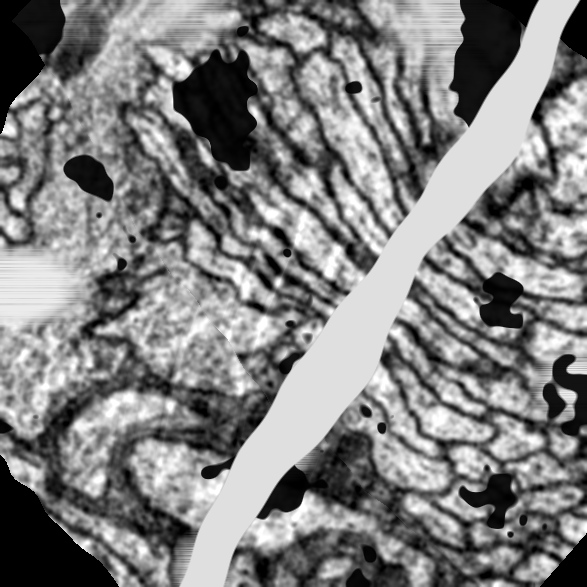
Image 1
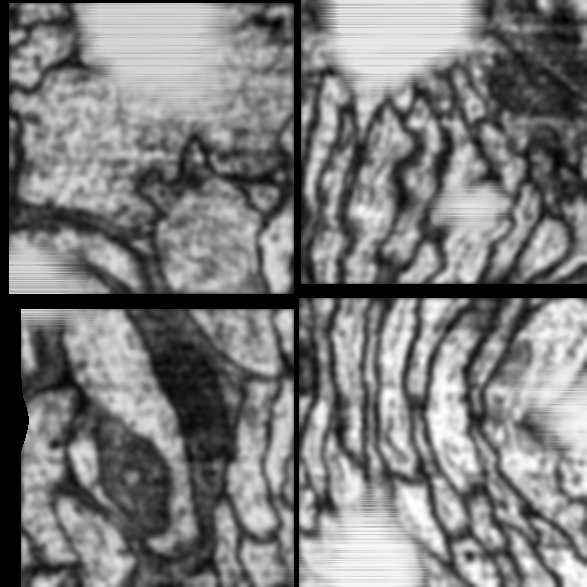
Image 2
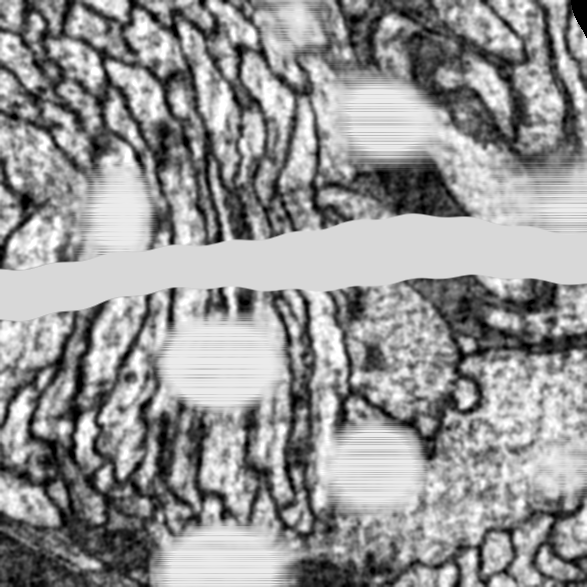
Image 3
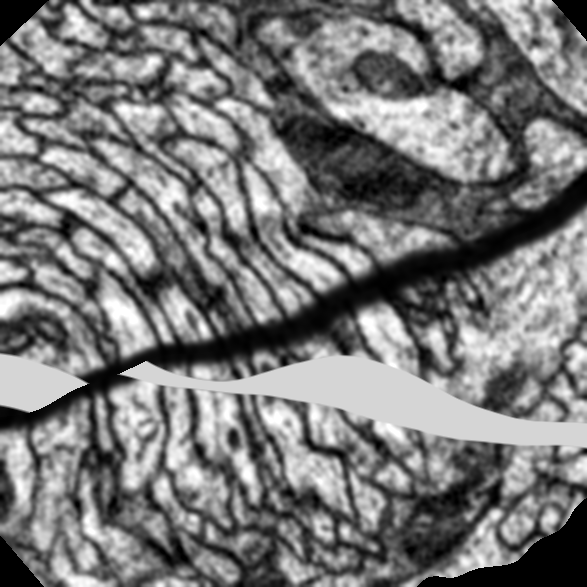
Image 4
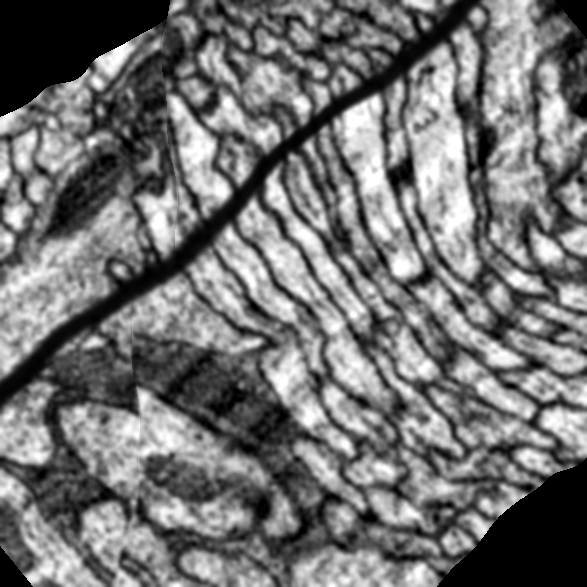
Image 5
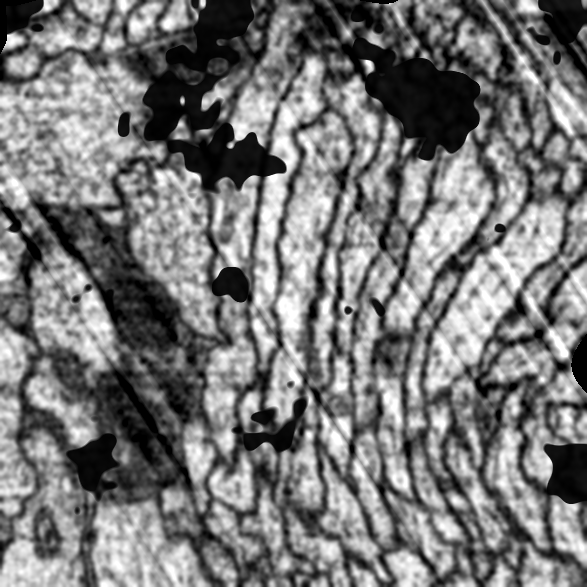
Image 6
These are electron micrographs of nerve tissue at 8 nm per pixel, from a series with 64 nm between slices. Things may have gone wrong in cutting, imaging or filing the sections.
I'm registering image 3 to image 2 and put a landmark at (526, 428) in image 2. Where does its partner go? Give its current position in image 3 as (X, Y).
(45, 193)

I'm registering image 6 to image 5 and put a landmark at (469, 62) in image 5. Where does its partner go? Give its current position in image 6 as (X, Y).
(565, 259)

